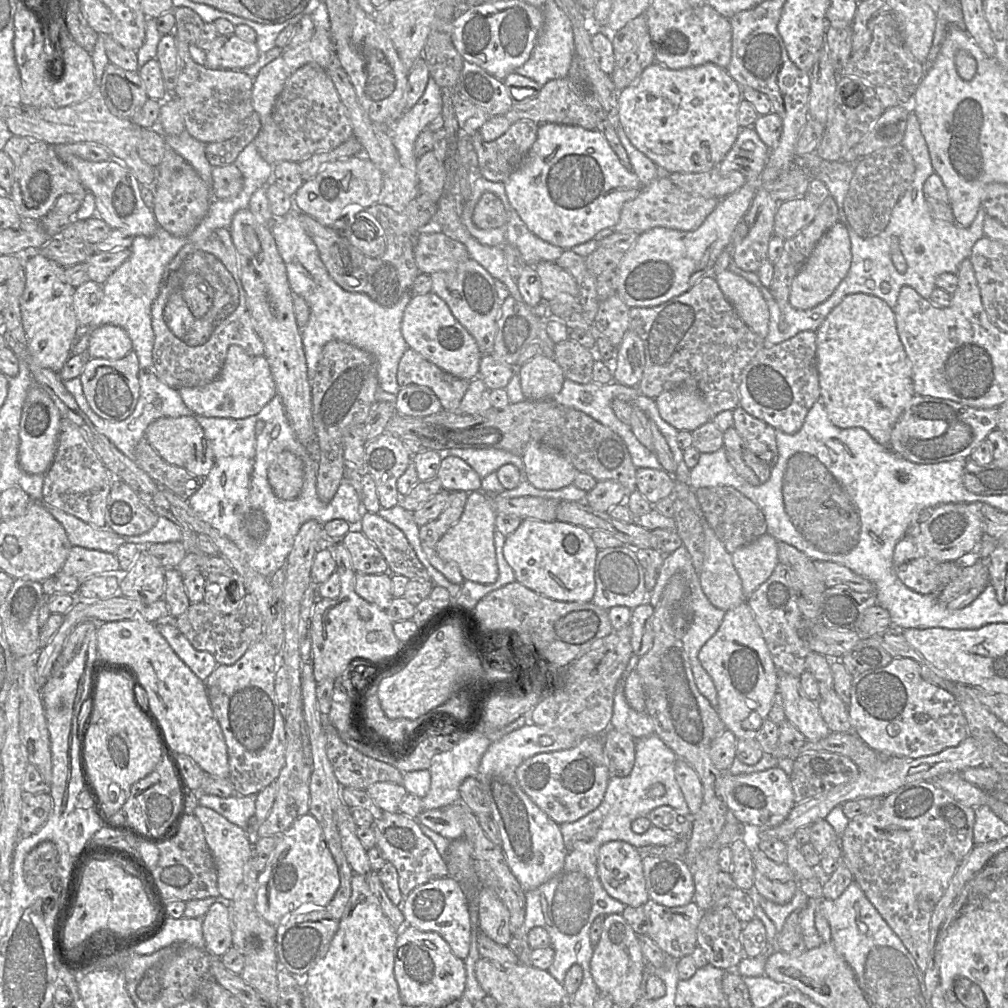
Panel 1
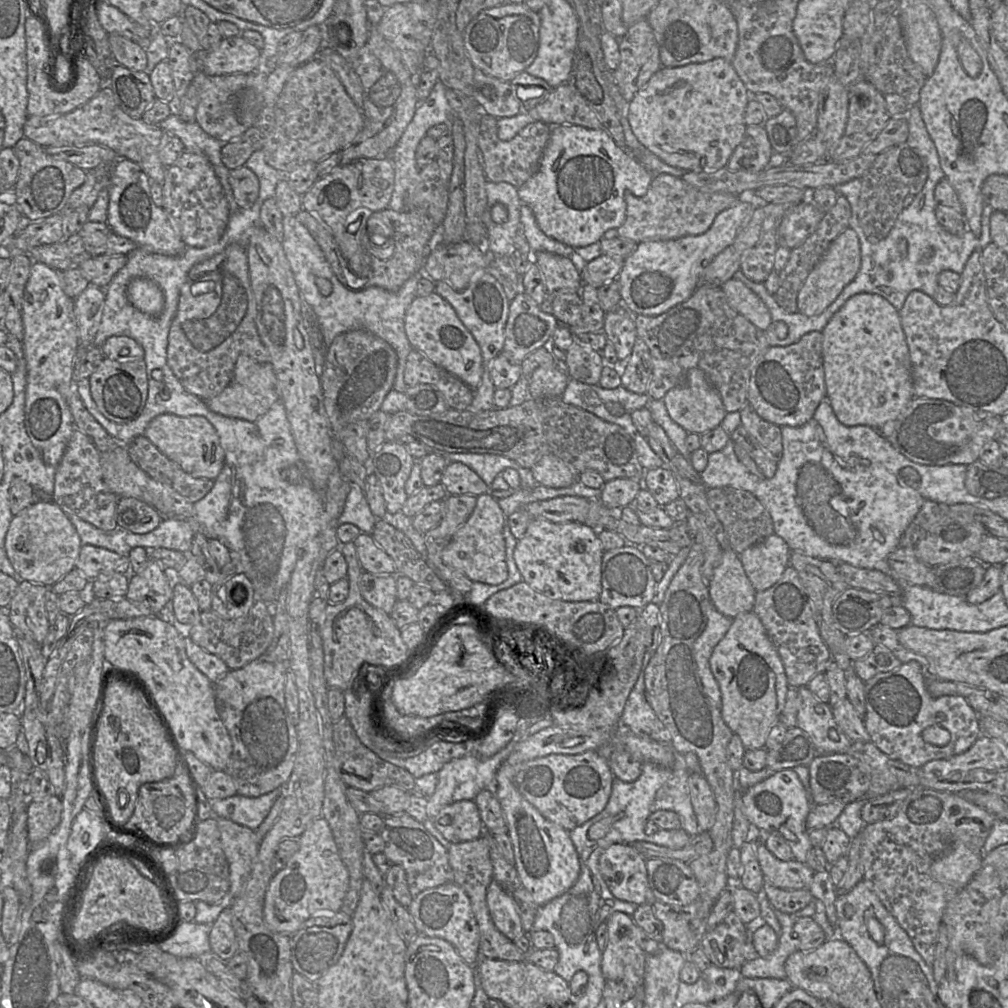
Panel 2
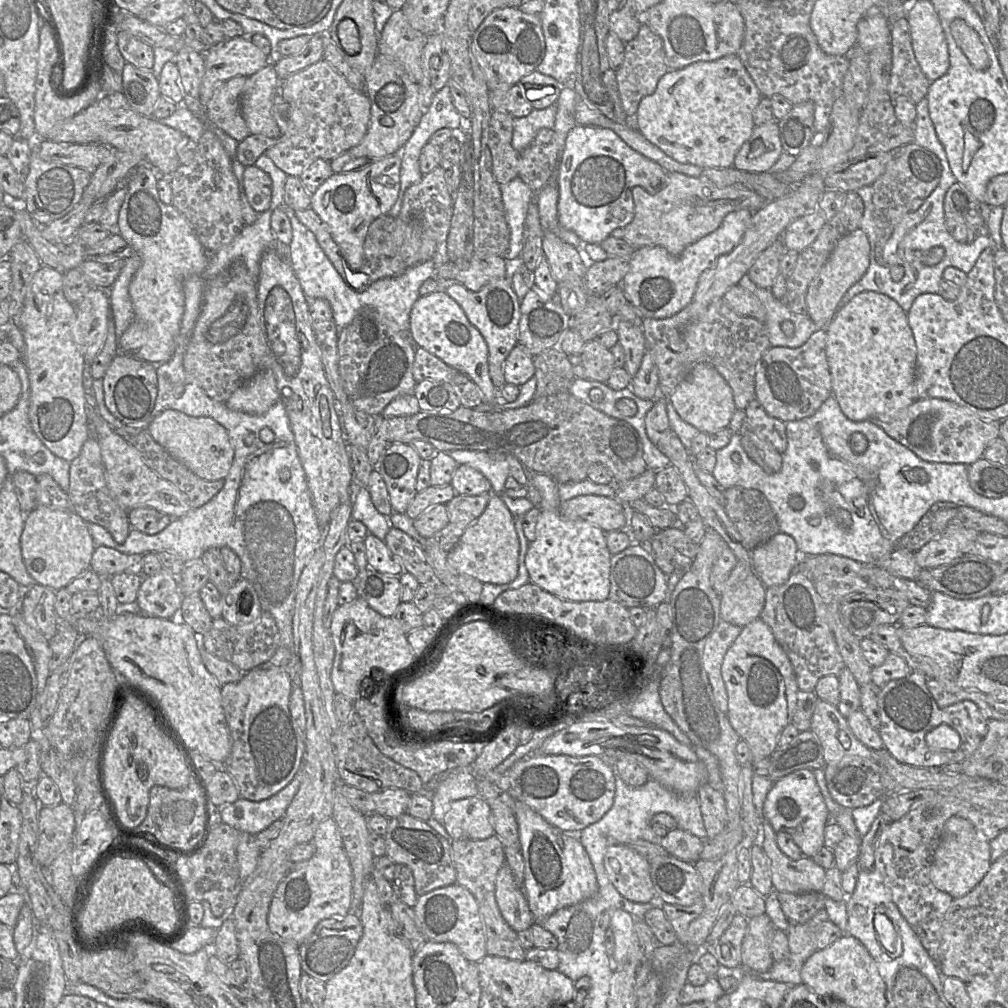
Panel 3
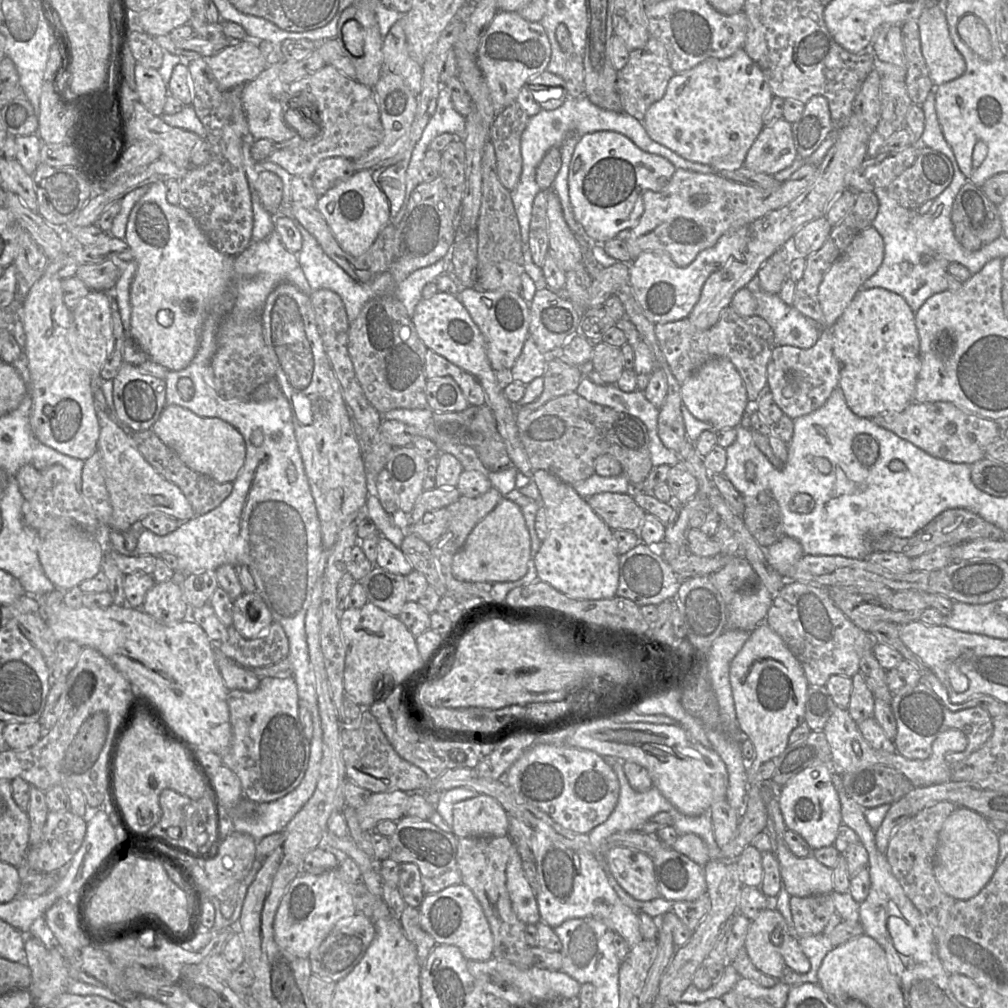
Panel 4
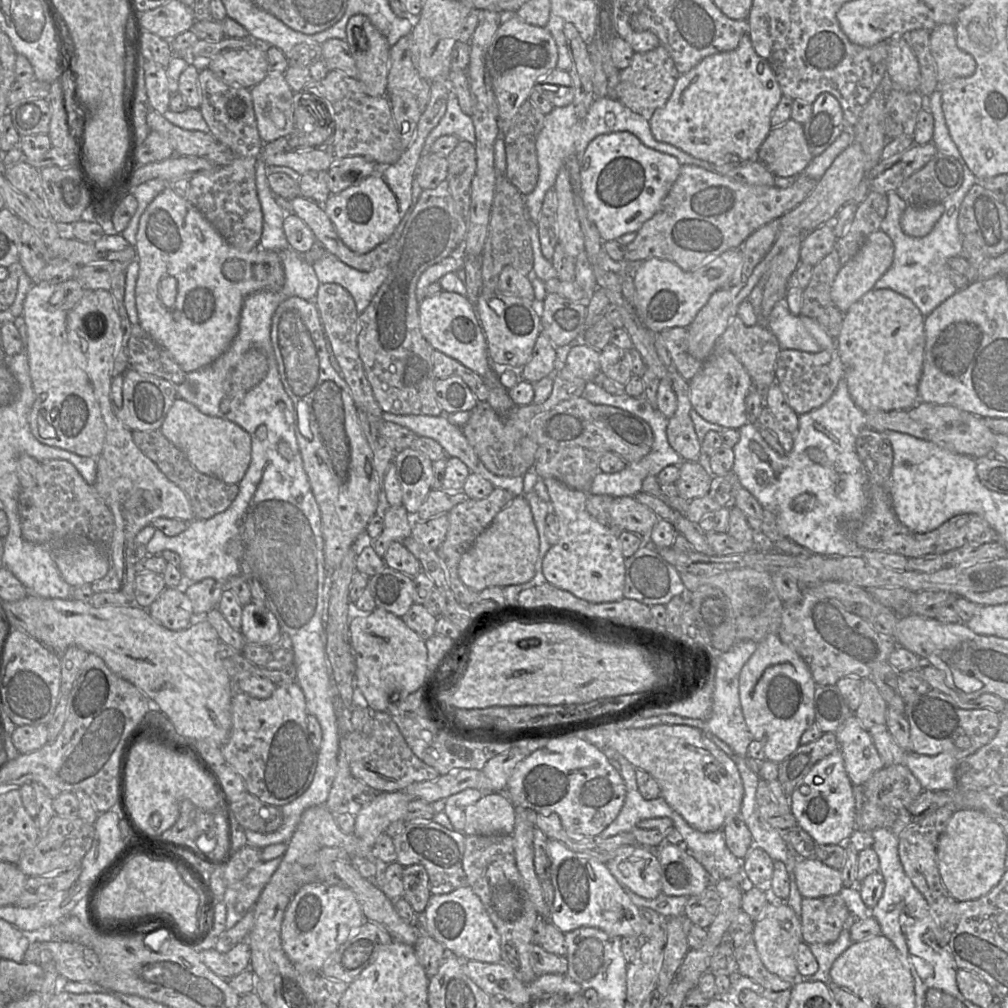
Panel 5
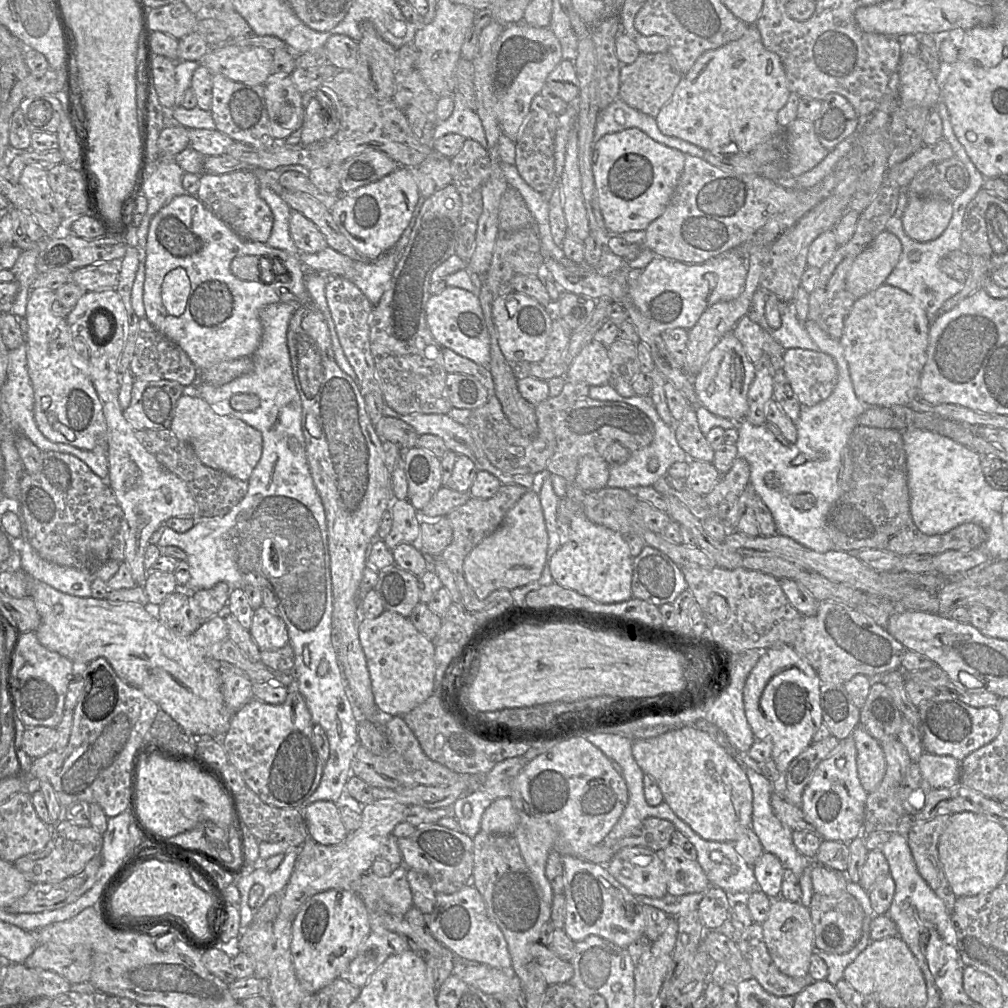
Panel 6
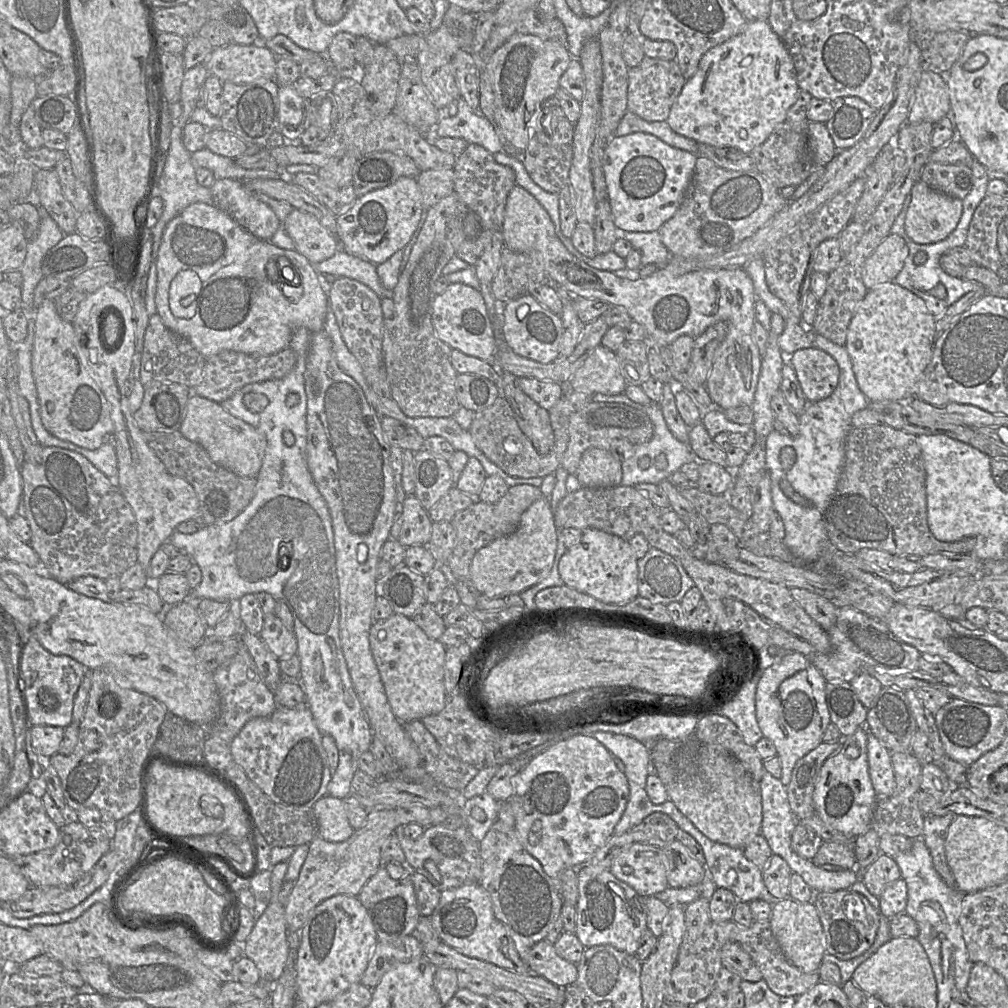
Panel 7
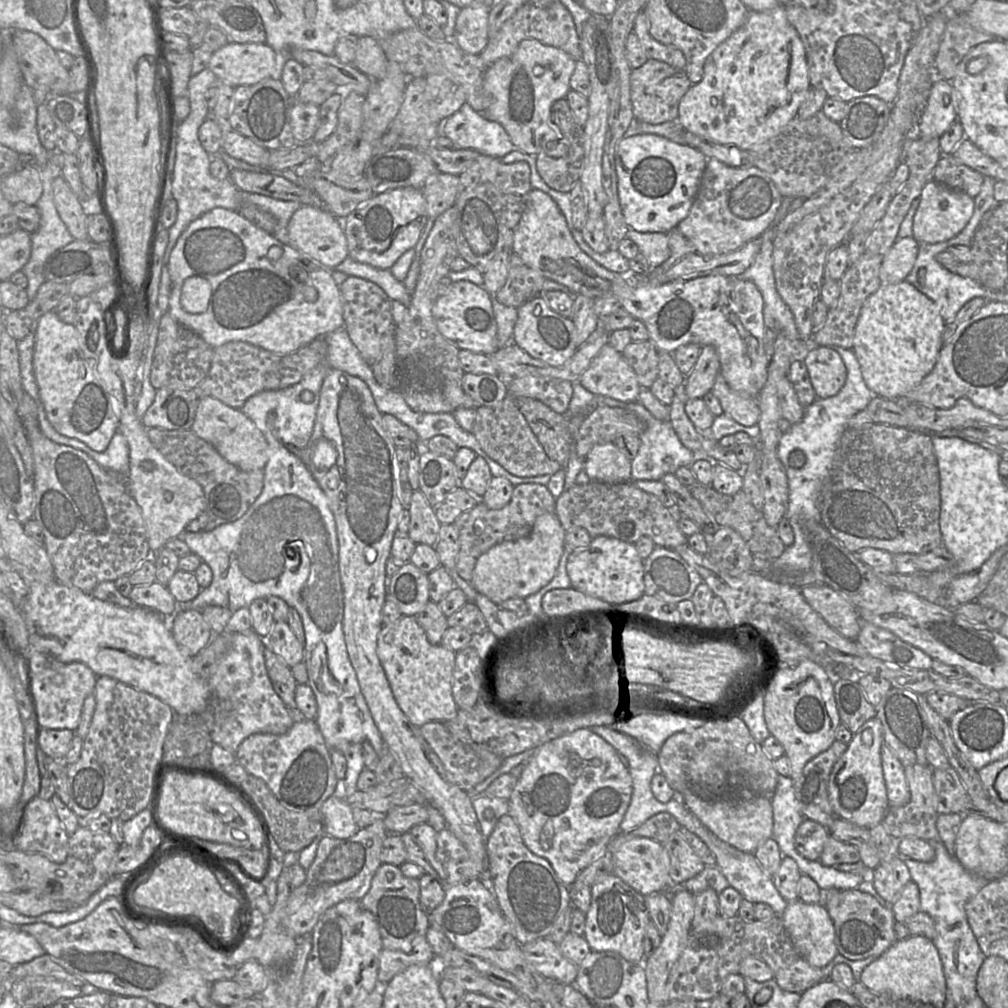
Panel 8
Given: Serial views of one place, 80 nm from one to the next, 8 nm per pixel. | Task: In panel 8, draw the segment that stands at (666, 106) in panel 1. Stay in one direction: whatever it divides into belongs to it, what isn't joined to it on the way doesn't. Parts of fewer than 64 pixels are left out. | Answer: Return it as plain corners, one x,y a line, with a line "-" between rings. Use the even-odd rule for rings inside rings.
779,4
768,11
749,12
744,23
709,55
703,78
692,84
680,100
676,122
693,135
747,151
777,135
796,118
810,89
803,42

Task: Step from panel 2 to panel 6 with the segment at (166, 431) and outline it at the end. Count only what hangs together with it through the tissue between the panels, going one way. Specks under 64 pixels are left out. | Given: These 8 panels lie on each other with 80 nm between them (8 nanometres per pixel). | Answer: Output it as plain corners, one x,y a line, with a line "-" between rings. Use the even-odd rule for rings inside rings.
182,395
179,398
170,430
193,447
204,465
243,481
250,478
262,454
260,431
230,415
216,414
205,400
197,397

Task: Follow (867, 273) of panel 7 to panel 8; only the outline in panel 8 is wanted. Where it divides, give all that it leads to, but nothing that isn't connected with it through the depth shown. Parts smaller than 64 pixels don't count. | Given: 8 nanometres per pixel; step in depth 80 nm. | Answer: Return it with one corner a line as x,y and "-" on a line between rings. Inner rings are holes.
898,238
886,252
879,268
881,284
898,283
910,274
919,254
914,238

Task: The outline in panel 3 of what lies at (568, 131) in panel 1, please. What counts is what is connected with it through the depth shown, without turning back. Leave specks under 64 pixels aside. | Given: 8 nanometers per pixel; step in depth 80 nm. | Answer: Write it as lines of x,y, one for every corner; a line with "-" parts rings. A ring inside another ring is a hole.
576,125
567,134
557,167
559,222
577,234
583,244
600,244
613,230
623,228
633,220
632,189
641,187
655,194
665,187
666,177
667,172
659,164
633,150
611,129

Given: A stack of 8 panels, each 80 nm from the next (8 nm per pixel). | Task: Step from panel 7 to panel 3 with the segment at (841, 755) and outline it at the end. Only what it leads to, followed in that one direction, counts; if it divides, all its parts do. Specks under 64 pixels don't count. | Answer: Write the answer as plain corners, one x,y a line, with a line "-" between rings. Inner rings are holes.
801,769
775,782
763,804
763,818
775,832
790,834
803,857
811,858
823,846
824,828
831,821
831,815
816,782
814,771

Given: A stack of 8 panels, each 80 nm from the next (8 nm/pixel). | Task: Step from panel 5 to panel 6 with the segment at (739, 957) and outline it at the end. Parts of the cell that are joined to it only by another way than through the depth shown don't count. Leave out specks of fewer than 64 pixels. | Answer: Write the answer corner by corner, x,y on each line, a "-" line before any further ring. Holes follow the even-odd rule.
729,922
718,931
732,940
751,966
753,978
775,996
796,996
815,980
809,976
794,978
782,973
767,949
761,923
752,923
745,930
735,929

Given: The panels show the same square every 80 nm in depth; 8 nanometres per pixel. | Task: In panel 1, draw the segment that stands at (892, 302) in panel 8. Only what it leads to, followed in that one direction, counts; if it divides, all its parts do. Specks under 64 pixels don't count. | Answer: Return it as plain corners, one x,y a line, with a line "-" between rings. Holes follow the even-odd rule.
849,294
816,330
820,400
839,428
860,427
890,448
890,437
907,403
915,395
911,363
897,333
895,314
882,299

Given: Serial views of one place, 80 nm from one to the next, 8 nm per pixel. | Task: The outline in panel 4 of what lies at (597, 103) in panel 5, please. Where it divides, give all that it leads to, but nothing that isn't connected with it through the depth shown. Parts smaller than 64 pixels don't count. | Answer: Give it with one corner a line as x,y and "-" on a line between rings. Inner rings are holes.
569,97
558,108
552,110
542,109
537,114
531,116
521,135
520,148
523,167
519,182
510,193
520,226
523,253
525,252
525,248
528,248
529,243
529,225
531,221
533,201
536,195
541,191
535,180
537,166
546,152
552,147
560,148
568,135
574,133
575,136
580,137
584,134
597,131
618,132
629,138
641,150
666,158
676,169
685,169
702,174
715,173
715,170
712,167
686,160
669,148
652,140
644,128
642,121
634,118
625,111
614,112
600,108
586,97

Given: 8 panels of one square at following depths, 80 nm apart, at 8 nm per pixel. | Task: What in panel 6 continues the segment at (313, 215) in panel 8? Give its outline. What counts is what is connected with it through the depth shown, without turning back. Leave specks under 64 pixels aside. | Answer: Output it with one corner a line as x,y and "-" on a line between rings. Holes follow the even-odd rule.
297,211
289,218
289,232
296,247
304,253
317,253
328,247
327,241
318,227
310,219

